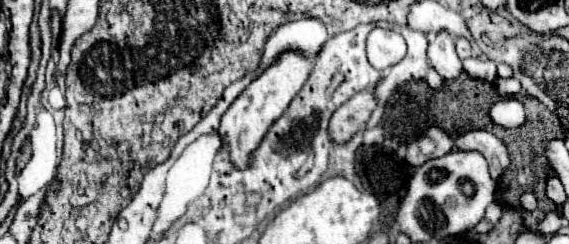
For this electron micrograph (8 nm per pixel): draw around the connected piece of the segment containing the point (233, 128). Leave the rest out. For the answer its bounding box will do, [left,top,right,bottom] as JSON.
[219,52,313,170]

